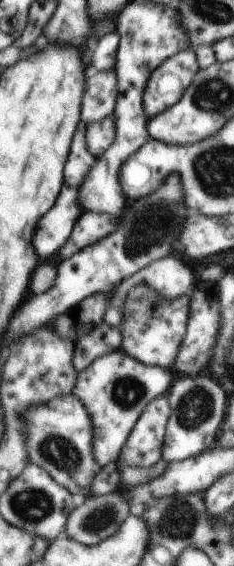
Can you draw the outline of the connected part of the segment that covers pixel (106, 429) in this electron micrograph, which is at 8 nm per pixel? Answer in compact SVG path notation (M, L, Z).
M121 349L99 356L82 372L78 373L72 391L90 415L94 427L94 458L100 467L116 464L134 425L145 407L160 395L167 395L171 385L171 370L158 365L144 364Z

